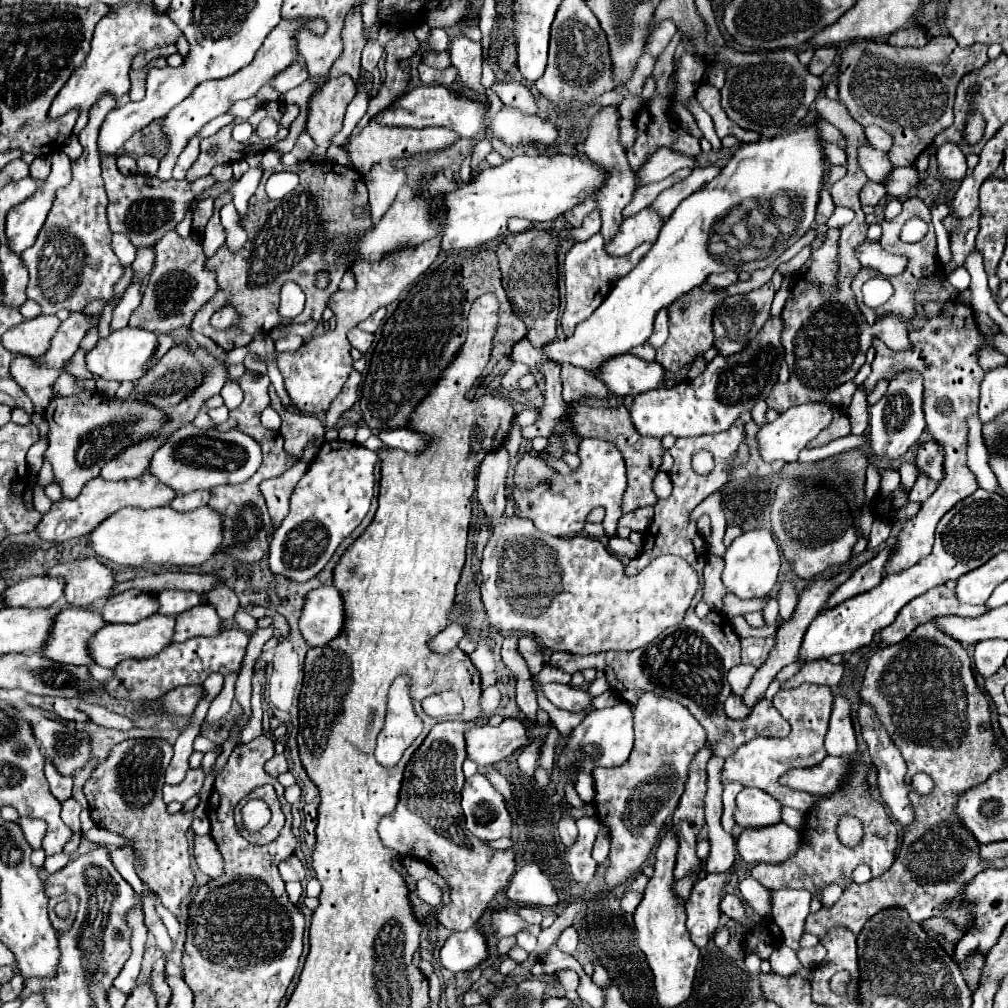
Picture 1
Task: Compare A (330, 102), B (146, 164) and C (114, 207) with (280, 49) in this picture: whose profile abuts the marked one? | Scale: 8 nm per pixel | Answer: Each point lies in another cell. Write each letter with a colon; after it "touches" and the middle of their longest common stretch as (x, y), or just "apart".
A: apart
B: touches (158, 166)
C: touches (162, 179)

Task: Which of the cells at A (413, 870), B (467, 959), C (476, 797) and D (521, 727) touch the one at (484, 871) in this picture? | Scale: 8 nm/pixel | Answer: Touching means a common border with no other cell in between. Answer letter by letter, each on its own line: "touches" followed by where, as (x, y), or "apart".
A: touches (420, 860)
B: touches (464, 929)
C: touches (464, 815)
D: touches (465, 741)

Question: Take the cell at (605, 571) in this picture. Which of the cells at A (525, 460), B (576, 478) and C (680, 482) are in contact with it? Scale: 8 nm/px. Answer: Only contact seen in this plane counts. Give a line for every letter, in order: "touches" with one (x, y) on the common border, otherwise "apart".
A: touches (510, 472)
B: touches (545, 532)
C: touches (659, 556)

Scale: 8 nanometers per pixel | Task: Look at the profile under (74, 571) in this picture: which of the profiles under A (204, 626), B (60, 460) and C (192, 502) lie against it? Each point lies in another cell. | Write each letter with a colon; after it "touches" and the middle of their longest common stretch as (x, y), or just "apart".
A: apart
B: apart
C: apart

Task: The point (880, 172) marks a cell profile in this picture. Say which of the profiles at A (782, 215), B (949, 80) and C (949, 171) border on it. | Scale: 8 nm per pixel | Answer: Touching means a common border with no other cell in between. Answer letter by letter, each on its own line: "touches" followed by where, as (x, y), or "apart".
A: apart
B: touches (890, 160)
C: apart

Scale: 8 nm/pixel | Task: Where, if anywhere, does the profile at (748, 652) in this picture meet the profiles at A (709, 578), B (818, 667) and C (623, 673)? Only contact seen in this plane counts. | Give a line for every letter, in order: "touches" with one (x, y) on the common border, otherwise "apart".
A: apart
B: apart
C: touches (739, 651)

